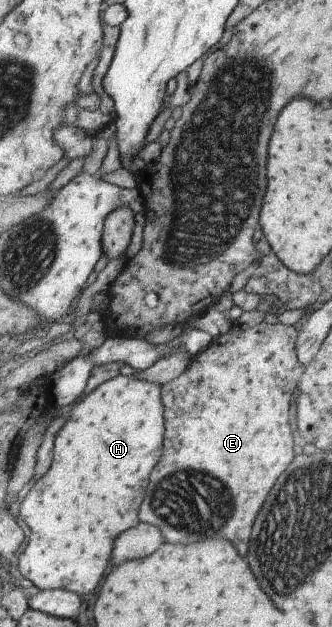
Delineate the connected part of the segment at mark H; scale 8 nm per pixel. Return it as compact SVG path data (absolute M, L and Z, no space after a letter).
M119 374L116 378L99 385L87 397L79 401L73 407L72 411L68 413L70 416L57 431L57 436L54 440L51 466L43 477L35 481L29 492L19 501L19 514L30 529L28 544L17 566L17 571L22 578L30 580L37 588L43 591L68 589L84 597L101 583L99 579L105 575L105 569L107 569L107 563L109 563L109 557L111 557L111 549L113 549L113 541L123 531L133 529L133 527L139 525L139 509L141 509L141 503L143 503L149 479L151 479L151 471L163 459L163 451L165 451L166 407L163 405L162 387L159 383L151 383L151 381L143 381L143 379L133 379L133 377L125 377L125 375Z

